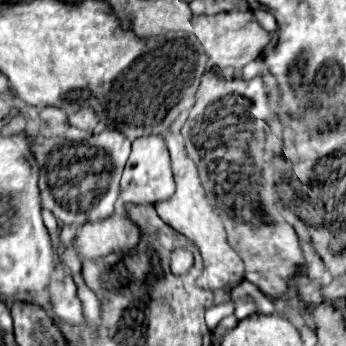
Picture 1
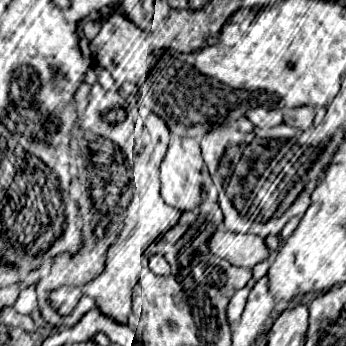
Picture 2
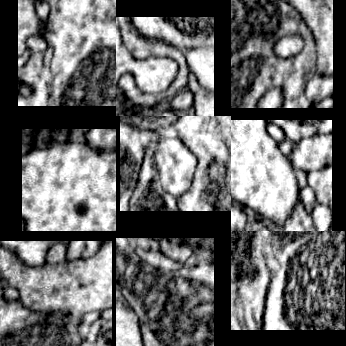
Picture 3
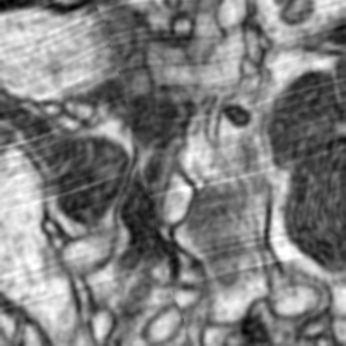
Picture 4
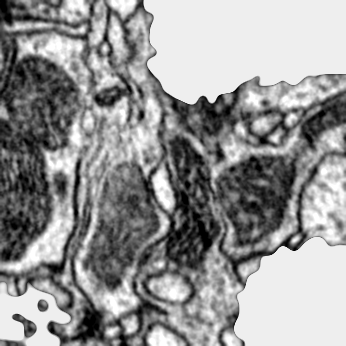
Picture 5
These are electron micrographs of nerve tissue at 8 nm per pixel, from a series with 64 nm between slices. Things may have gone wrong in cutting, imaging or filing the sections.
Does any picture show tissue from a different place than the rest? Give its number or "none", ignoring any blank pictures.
none

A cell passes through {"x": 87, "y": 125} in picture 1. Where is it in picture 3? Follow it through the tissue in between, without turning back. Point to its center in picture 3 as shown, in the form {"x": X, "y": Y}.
{"x": 176, "y": 253}

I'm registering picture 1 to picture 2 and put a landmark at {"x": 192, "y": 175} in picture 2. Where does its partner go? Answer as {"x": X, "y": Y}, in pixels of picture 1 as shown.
{"x": 140, "y": 169}

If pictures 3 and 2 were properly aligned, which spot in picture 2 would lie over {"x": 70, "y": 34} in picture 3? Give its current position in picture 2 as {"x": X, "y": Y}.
{"x": 60, "y": 54}

